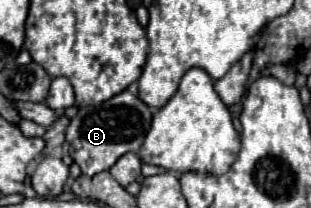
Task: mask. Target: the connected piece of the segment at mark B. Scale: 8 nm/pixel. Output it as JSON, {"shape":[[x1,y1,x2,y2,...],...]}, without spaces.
{"shape":[[124,90,98,106,80,108,66,130,72,160,82,168,82,174,86,176,110,170,110,166,126,152,138,152,142,140,146,138,146,132,150,130,150,122,152,110,130,90]]}

